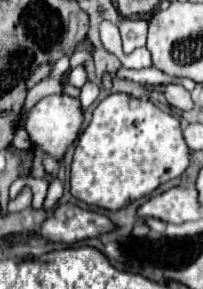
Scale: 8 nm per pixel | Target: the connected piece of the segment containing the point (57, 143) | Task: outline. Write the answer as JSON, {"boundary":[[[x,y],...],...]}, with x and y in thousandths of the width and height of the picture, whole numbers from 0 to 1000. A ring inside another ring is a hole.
{"boundary":[[[330,325],[310,332],[222,332],[212,346],[192,346],[172,360],[172,374],[143,388],[143,408],[133,408],[133,457],[143,457],[143,478],[153,491],[172,491],[192,512],[172,512],[172,554],[163,554],[163,595],[153,609],[212,609],[232,623],[251,623],[222,595],[212,595],[212,574],[202,574],[202,533],[212,526],[241,526],[251,540],[271,547],[310,547],[330,505],[379,478],[389,464],[389,443],[399,443],[399,422],[409,422],[409,381],[399,381],[399,360],[379,339],[350,339]]]}

